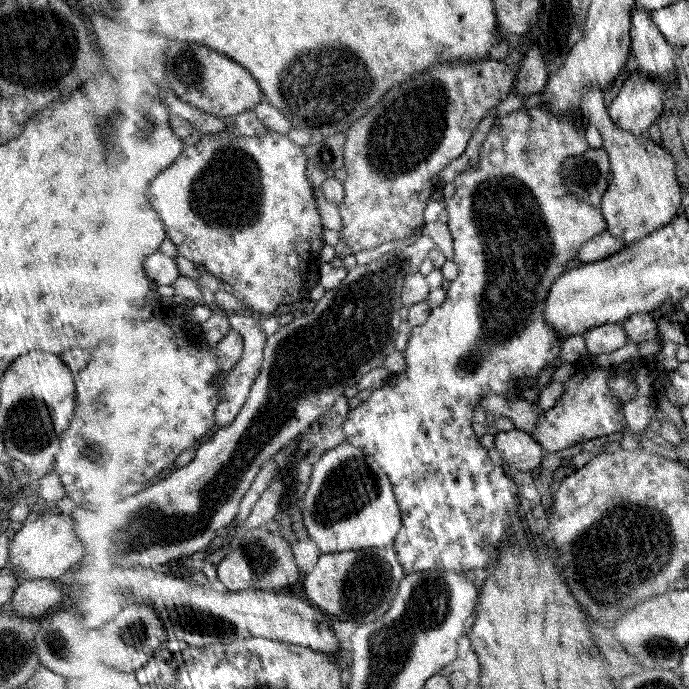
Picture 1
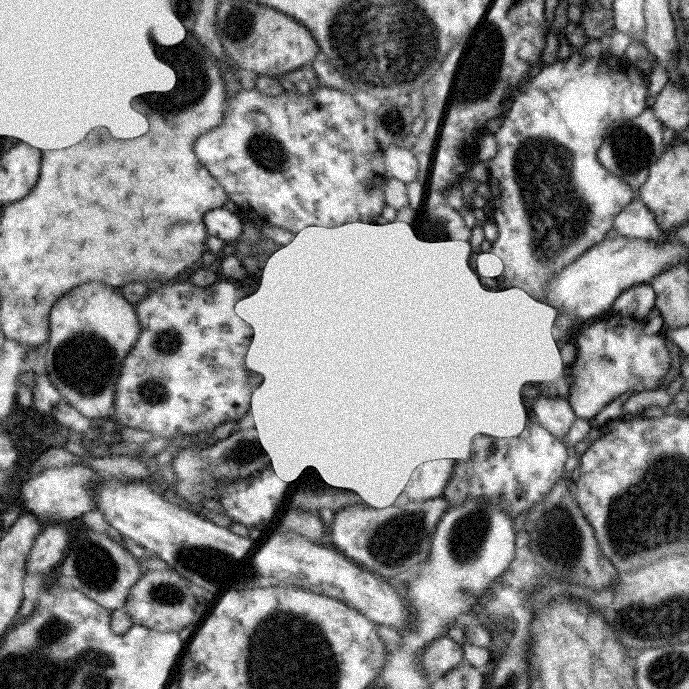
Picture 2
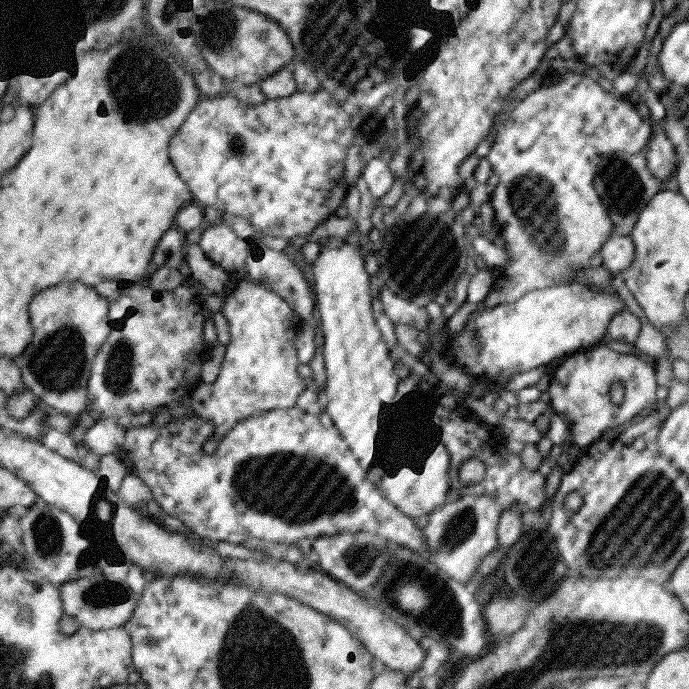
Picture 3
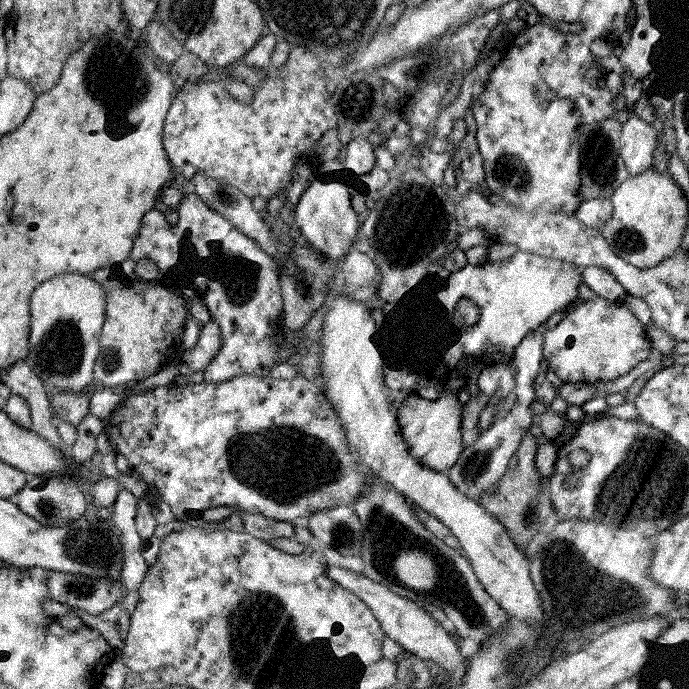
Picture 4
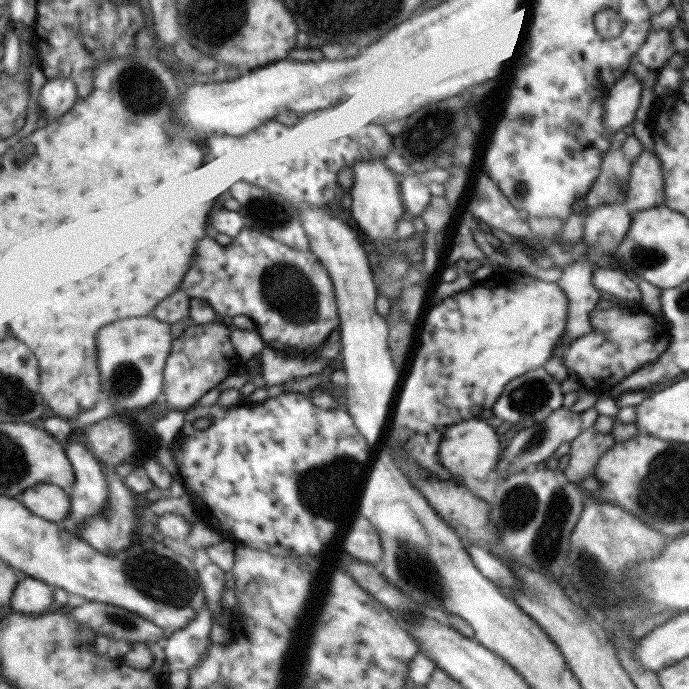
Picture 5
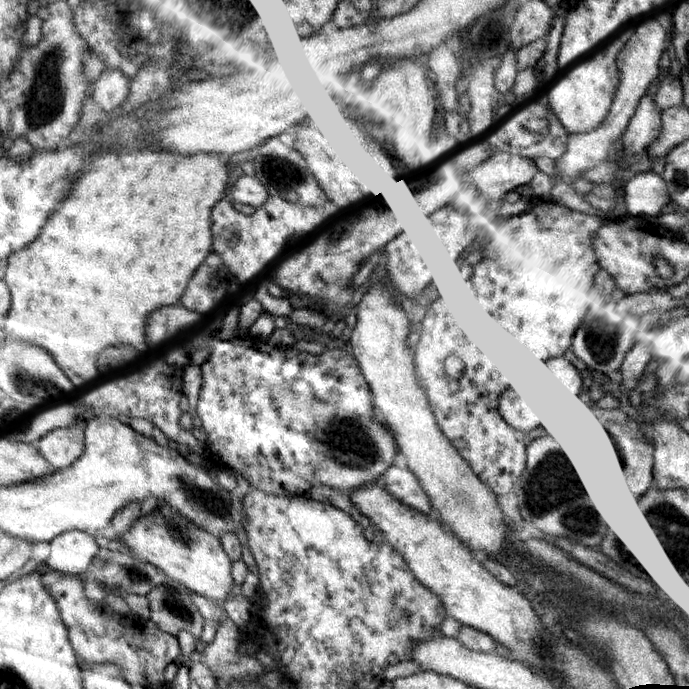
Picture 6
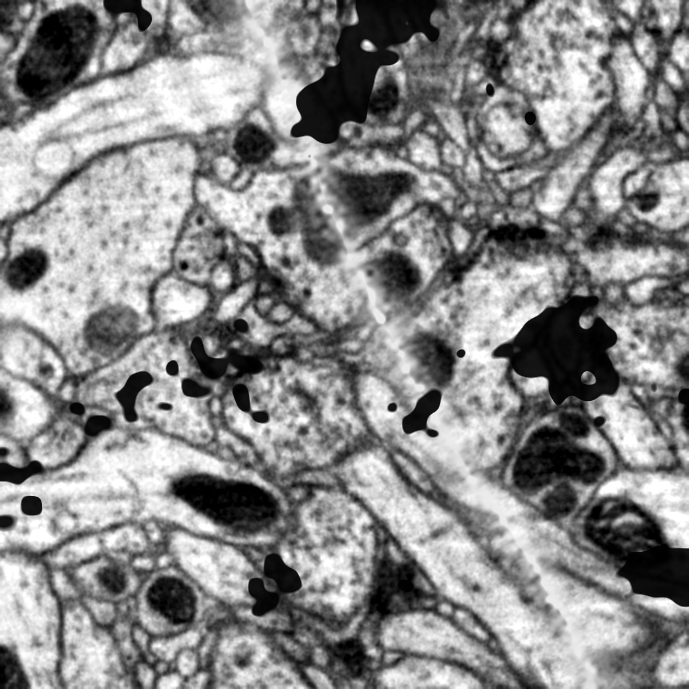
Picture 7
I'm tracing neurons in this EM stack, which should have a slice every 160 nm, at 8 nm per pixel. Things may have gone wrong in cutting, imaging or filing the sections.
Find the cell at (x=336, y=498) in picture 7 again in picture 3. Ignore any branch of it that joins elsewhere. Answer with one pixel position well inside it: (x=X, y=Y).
(x=273, y=674)

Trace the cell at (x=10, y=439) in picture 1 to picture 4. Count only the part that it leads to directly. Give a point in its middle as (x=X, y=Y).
(x=67, y=313)

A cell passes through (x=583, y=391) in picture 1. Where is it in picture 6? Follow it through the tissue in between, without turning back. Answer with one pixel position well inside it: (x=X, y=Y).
(x=626, y=248)

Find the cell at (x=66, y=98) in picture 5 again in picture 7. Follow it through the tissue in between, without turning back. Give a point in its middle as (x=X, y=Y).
(x=127, y=47)

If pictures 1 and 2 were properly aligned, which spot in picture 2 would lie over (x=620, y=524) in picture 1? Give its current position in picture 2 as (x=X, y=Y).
(x=653, y=492)

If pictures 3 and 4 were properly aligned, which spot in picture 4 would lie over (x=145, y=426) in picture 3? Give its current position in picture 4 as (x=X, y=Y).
(x=139, y=409)

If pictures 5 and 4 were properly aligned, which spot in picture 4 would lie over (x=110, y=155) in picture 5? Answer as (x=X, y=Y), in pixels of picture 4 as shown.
(x=82, y=153)

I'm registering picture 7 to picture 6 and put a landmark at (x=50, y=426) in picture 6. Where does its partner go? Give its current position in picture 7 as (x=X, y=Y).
(x=52, y=432)

